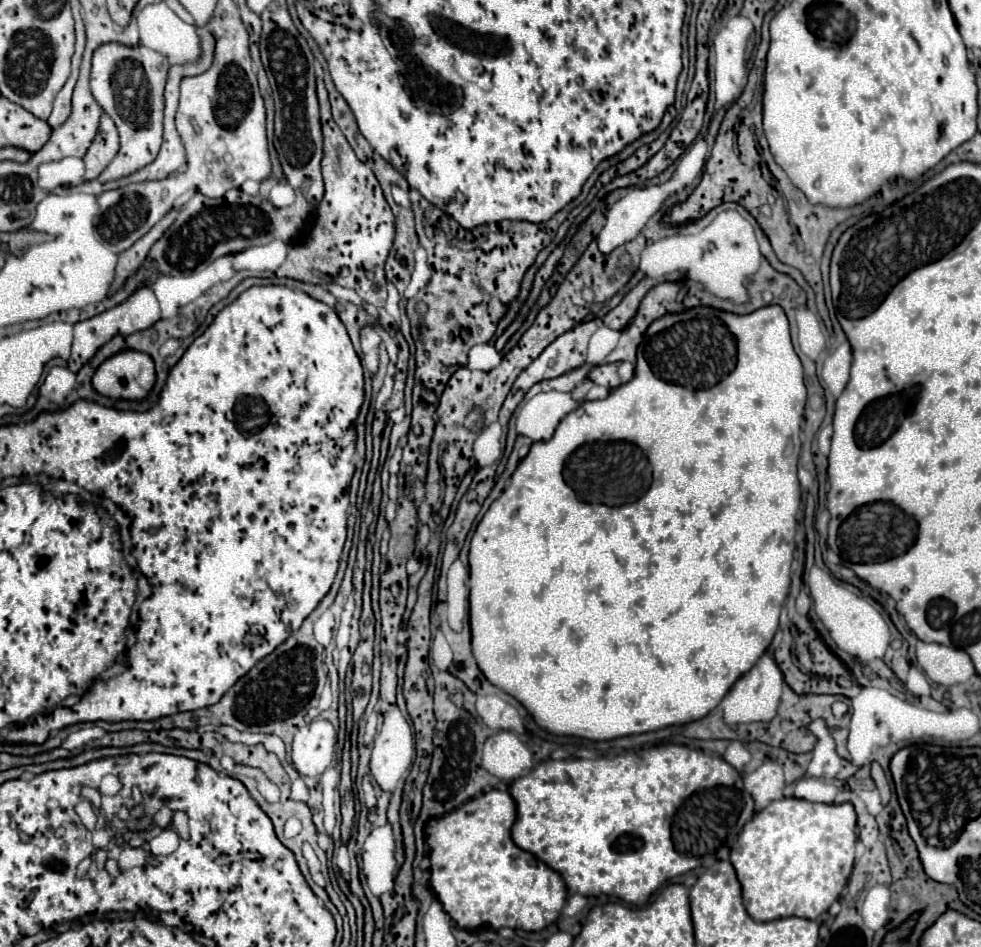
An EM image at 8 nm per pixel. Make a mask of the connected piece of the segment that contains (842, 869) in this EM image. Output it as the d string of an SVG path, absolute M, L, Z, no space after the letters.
M794 797L772 801L766 809L756 813L748 825L744 825L736 843L730 848L730 861L742 885L742 901L748 907L748 915L758 923L780 917L818 919L840 897L852 871L854 847L856 813L850 803L826 805Z

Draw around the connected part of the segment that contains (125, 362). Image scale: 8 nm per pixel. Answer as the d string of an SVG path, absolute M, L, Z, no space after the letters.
M126 349L108 357L92 377L92 385L100 395L112 399L144 399L156 381L154 361L146 353Z

